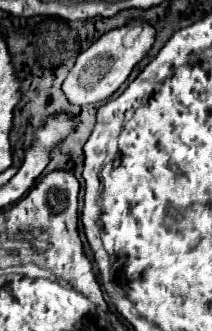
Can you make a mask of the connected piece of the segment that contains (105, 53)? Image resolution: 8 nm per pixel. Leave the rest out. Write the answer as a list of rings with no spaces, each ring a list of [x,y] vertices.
[[[132,21],[130,25],[124,25],[120,29],[112,29],[112,31],[104,33],[84,53],[78,55],[74,67],[70,69],[70,73],[62,85],[66,99],[72,105],[100,103],[100,101],[108,99],[128,79],[134,65],[146,57],[148,49],[154,43],[154,35],[156,35],[154,27],[146,21]]]

